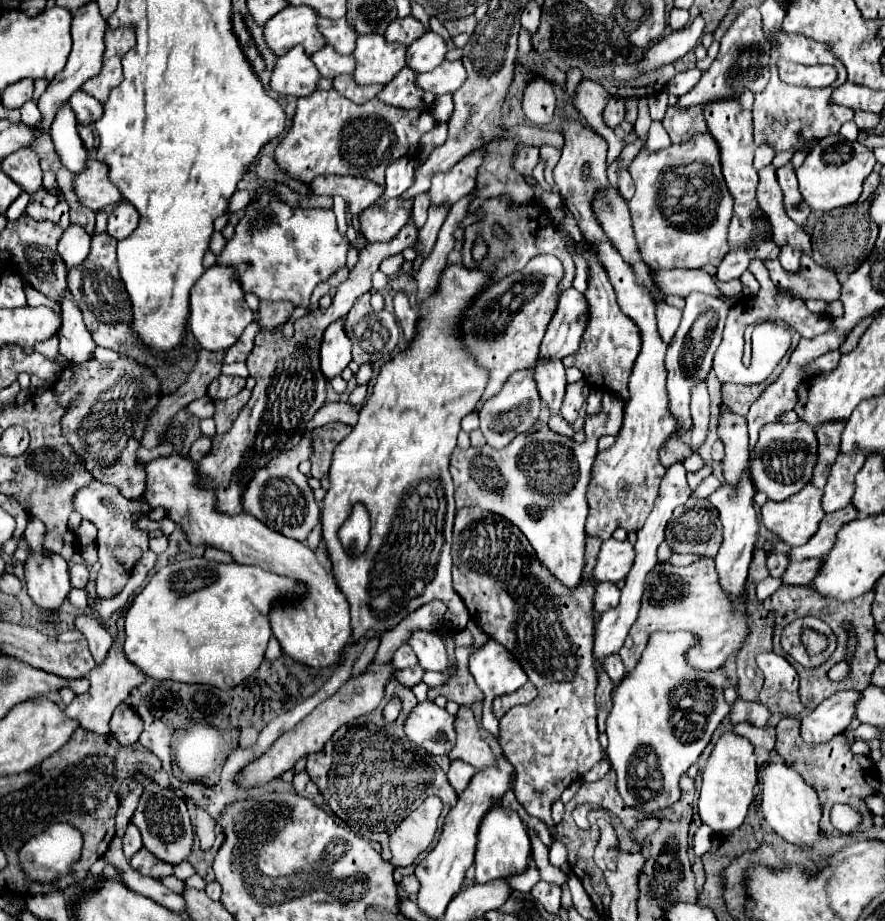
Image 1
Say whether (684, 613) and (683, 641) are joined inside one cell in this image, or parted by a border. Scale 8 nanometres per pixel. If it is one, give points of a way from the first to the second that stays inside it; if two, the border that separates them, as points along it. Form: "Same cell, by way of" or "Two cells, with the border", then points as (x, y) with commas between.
Two cells, with the border (635, 667), (648, 643), (649, 637), (654, 632), (683, 630), (696, 633), (700, 637), (699, 644), (688, 652), (690, 664), (701, 671), (722, 671)

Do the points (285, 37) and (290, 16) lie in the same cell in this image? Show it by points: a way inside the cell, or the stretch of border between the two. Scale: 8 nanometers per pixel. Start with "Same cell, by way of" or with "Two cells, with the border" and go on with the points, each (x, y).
Same cell, by way of (290, 38)

